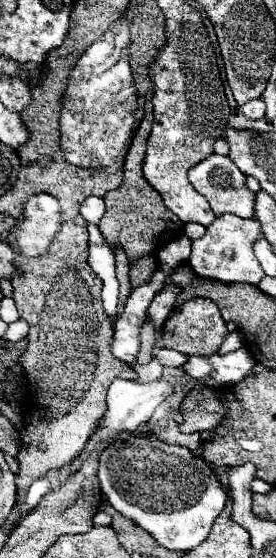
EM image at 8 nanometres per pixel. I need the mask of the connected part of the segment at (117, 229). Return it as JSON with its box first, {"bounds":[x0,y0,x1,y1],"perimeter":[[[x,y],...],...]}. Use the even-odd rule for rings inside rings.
{"bounds":[99,101,185,261],"perimeter":[[[145,101],[145,117],[143,117],[143,121],[131,141],[127,157],[125,157],[123,183],[103,197],[107,203],[107,211],[99,221],[99,229],[107,237],[107,243],[111,247],[121,245],[125,249],[129,261],[133,261],[137,257],[145,257],[145,255],[155,255],[169,241],[181,237],[183,229],[185,229],[185,223],[181,223],[181,219],[165,207],[165,203],[161,201],[161,195],[147,183],[147,179],[143,177],[143,171],[141,171],[151,125],[153,125],[153,105],[151,105],[151,101]]]}

